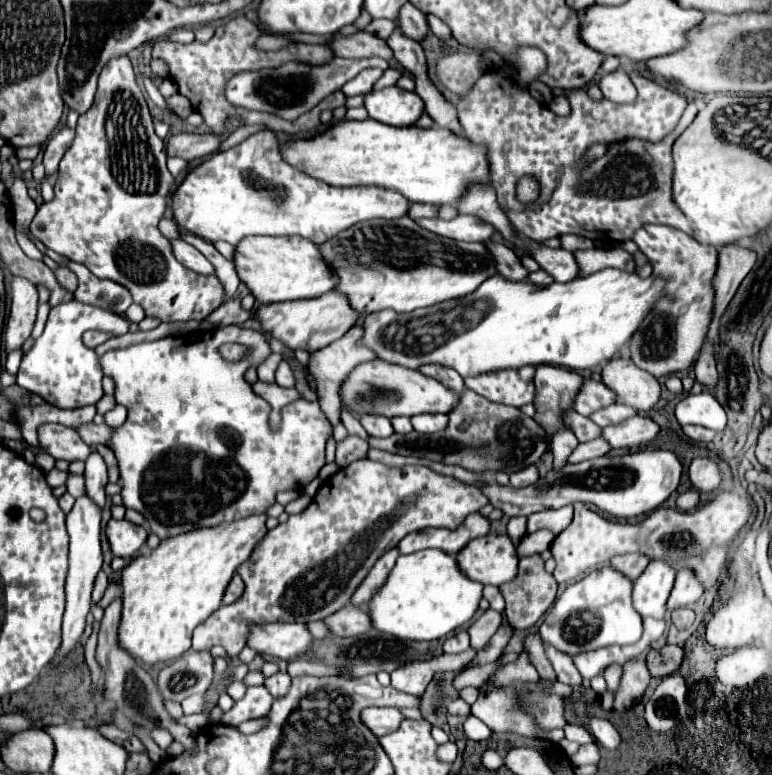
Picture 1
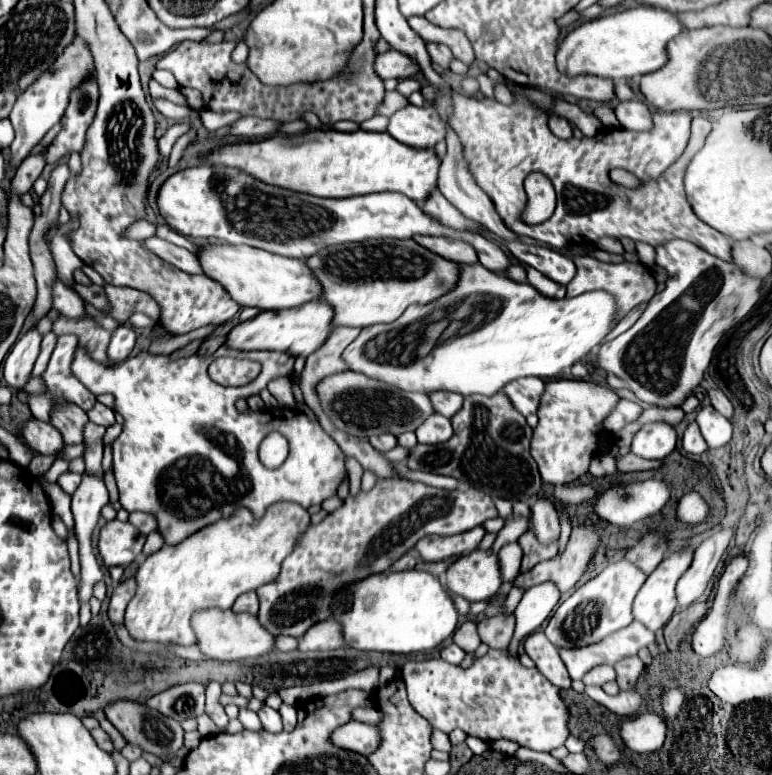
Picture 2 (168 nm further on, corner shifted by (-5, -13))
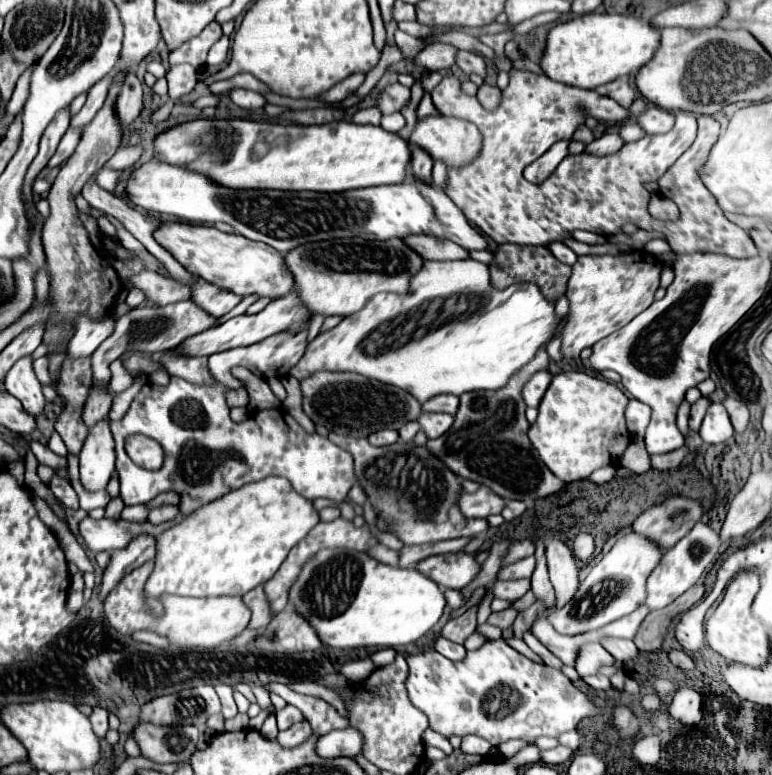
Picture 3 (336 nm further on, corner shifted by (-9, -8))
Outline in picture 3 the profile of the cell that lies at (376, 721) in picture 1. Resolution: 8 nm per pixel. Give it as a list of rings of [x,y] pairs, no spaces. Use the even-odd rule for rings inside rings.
[[[355,727],[335,729],[319,737],[317,753],[325,759],[331,757],[357,757],[363,749],[363,733],[355,731]]]

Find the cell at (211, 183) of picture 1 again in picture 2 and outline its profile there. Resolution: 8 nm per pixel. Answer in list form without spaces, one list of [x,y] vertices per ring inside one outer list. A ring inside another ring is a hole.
[[[193,166],[171,174],[157,192],[161,218],[179,234],[193,238],[221,238],[229,244],[247,244],[279,256],[305,260],[331,244],[363,242],[369,238],[407,240],[417,234],[455,238],[471,244],[479,262],[491,272],[503,272],[511,260],[501,246],[481,234],[453,230],[433,216],[425,214],[419,204],[401,194],[367,194],[341,200],[315,198],[309,194],[275,188],[253,176],[225,166]]]

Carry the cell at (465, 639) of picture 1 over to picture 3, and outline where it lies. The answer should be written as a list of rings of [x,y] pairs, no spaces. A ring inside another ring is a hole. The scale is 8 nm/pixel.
[[[439,637],[439,639],[437,639],[435,649],[437,649],[441,655],[445,655],[447,659],[451,659],[451,661],[461,661],[461,659],[465,657],[465,647],[463,647],[463,645],[457,645],[457,643],[453,643],[453,641],[445,639],[445,637]]]

